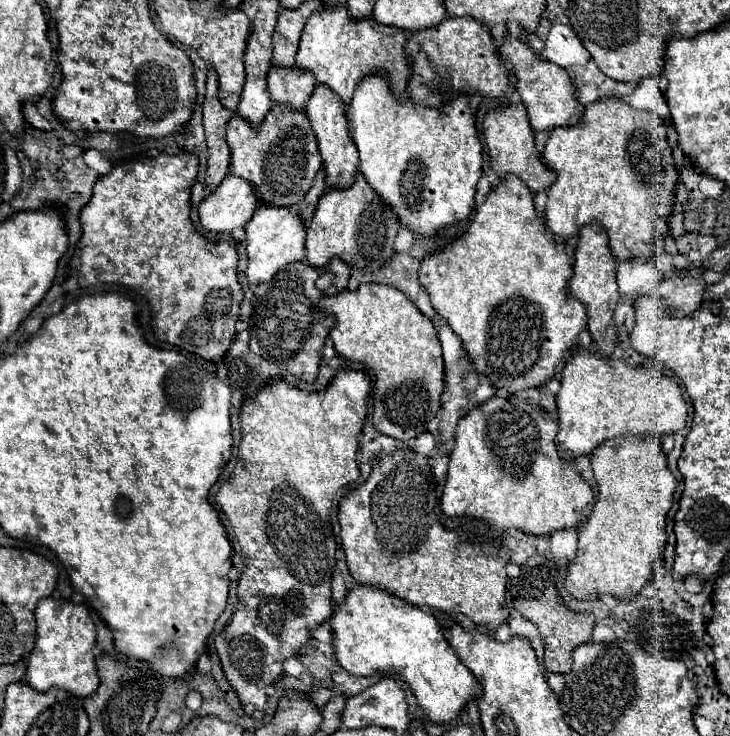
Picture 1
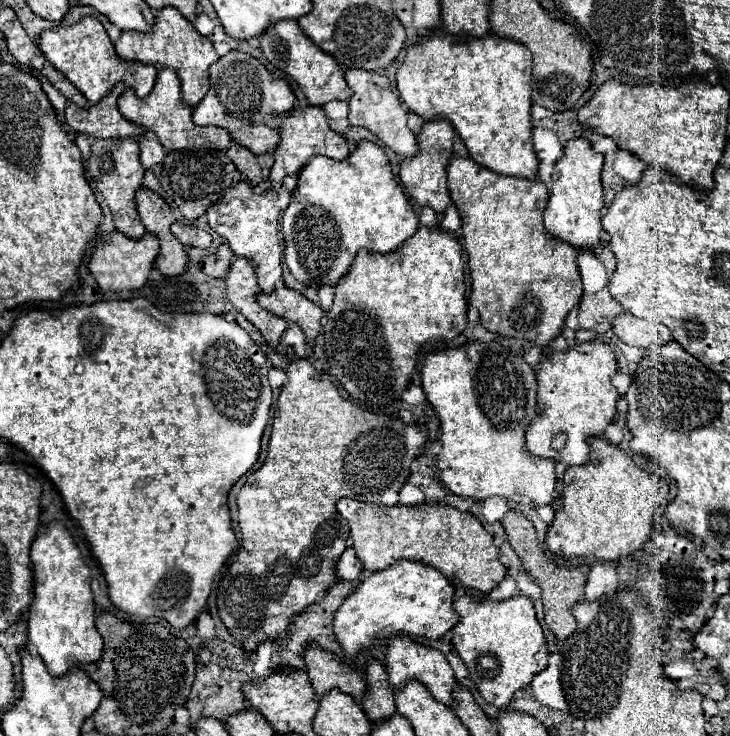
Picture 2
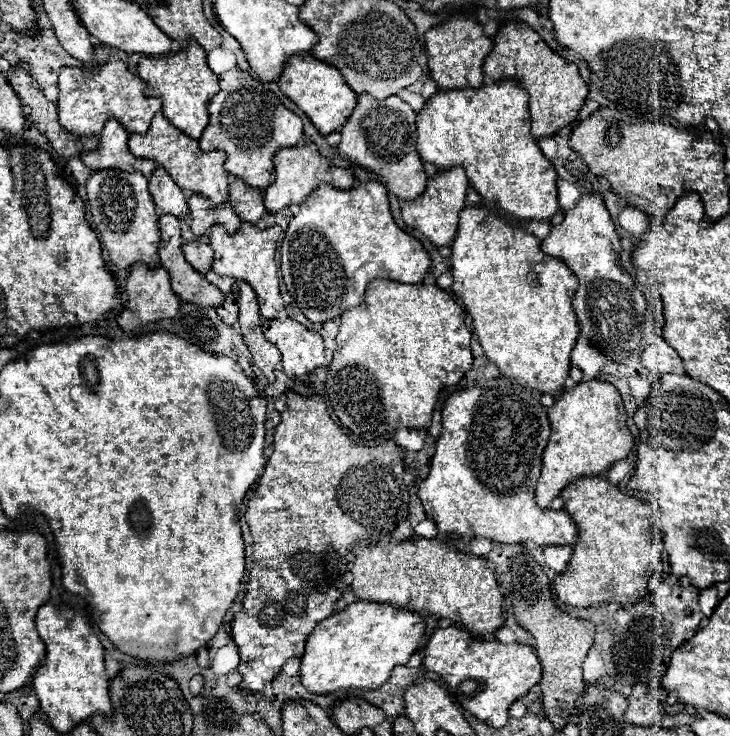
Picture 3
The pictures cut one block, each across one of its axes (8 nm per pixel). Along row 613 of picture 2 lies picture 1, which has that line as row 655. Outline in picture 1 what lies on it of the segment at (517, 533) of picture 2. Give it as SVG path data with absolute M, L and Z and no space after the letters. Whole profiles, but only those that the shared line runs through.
M532 556L520 566L520 576L514 578L508 586L512 594L514 608L538 626L538 632L544 642L544 668L548 674L566 674L572 668L572 652L576 646L590 640L594 630L592 614L574 614L570 612L556 590L556 564L544 556Z

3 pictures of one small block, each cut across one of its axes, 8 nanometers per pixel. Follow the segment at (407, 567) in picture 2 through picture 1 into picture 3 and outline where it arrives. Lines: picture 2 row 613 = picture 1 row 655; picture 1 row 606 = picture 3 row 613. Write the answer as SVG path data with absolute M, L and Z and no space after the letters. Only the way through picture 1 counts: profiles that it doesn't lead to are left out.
M352 602L342 612L322 620L306 640L300 678L314 694L346 694L344 688L380 688L392 668L406 664L420 648L426 630L426 616L408 608L378 602Z

